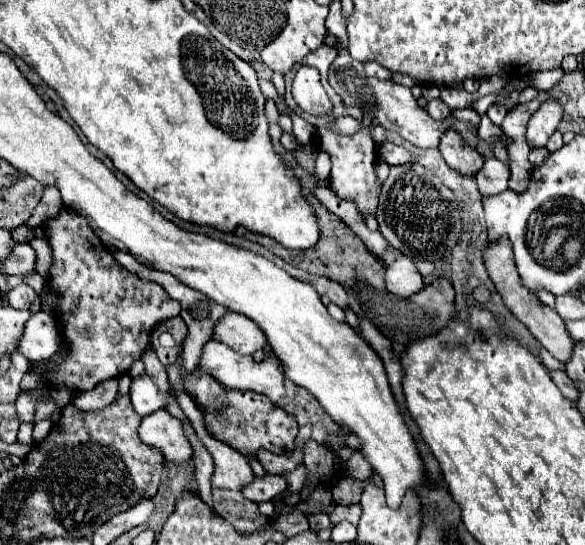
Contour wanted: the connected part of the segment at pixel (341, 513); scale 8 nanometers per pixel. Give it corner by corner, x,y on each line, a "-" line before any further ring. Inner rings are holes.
360,503
351,505
336,505
334,511
329,515
333,524
347,520
354,525
358,525
362,515
362,506

